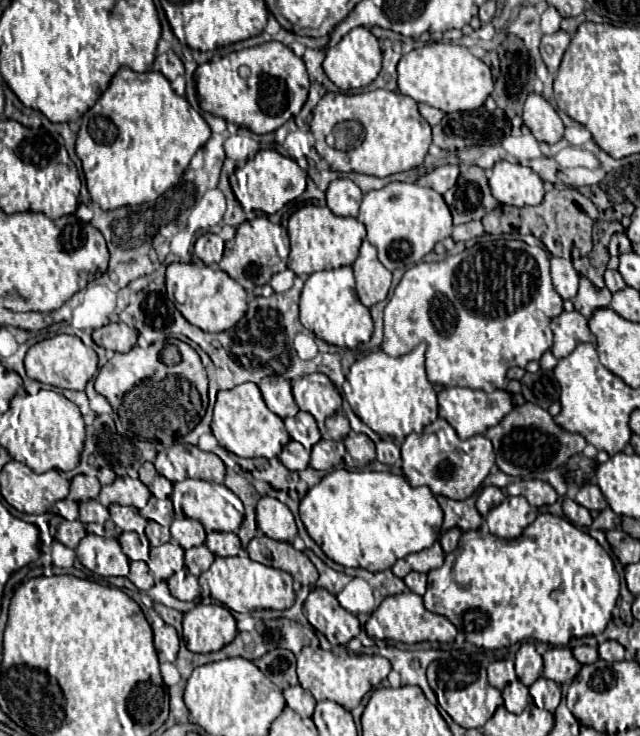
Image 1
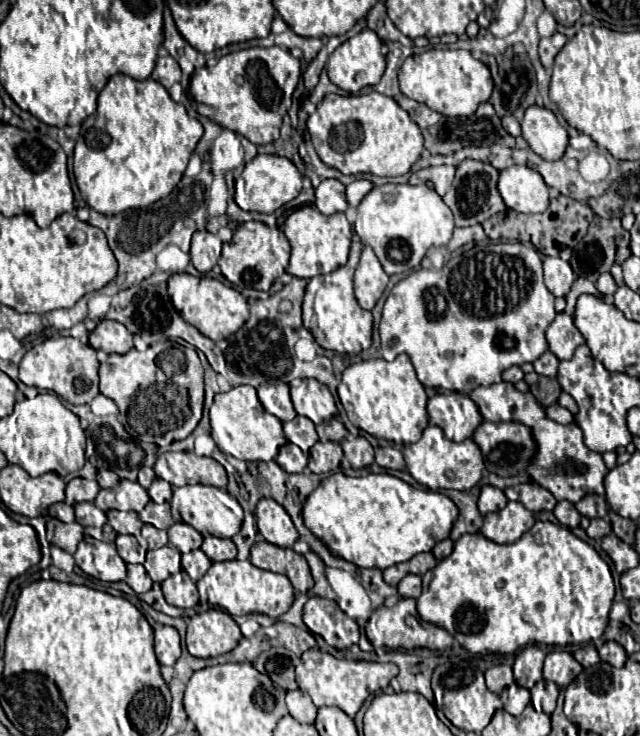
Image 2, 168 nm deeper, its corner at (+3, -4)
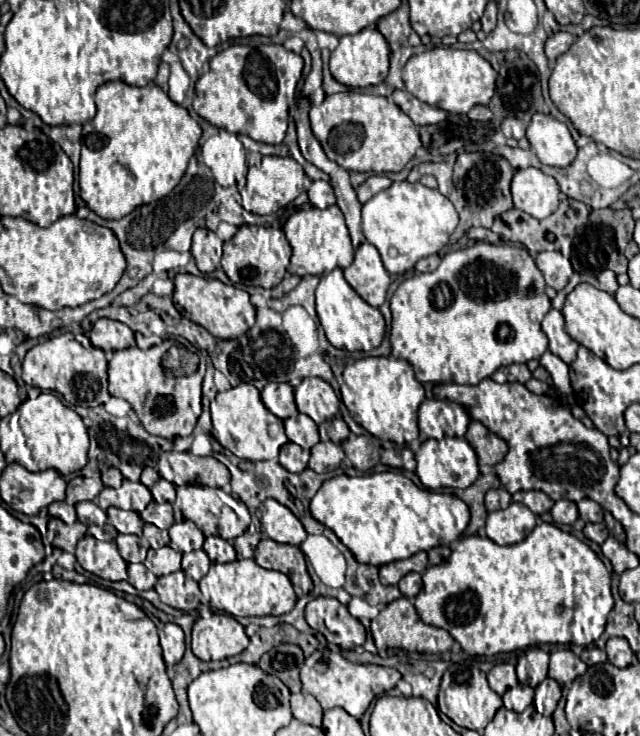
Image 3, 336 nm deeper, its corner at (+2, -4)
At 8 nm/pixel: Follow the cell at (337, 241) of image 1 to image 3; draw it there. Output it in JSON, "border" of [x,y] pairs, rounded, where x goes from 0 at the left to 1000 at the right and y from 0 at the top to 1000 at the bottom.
{"border":[[[519,279],[513,284],[494,284],[494,281],[475,281],[453,292],[453,298],[444,306],[444,317],[456,333],[456,352],[453,352],[453,371],[463,374],[506,374],[519,365],[541,365],[550,357],[553,338],[547,330],[547,319],[538,303],[534,287]]]}

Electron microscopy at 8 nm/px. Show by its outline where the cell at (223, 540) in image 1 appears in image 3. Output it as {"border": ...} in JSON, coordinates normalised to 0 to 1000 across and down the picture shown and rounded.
{"border":[[[325,730],[319,735],[319,749],[325,751],[331,765],[356,765],[369,762],[369,749],[363,735],[353,735],[347,730]]]}

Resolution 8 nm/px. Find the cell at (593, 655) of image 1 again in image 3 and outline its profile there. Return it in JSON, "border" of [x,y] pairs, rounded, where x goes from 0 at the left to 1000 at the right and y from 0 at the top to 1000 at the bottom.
{"border":[[[934,879],[916,882],[906,893],[913,895],[916,904],[931,904],[931,901],[944,901],[944,898],[947,898],[947,887],[944,887],[941,882],[934,882]]]}

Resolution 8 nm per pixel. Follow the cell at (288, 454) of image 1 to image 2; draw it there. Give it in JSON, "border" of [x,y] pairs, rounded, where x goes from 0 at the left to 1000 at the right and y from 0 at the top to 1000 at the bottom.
{"border":[[[445,602],[430,624],[448,643],[467,643],[480,635],[480,618],[458,602]]]}

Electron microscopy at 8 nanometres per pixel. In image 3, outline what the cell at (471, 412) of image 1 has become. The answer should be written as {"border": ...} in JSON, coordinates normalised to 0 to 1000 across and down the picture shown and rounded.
{"border":[[[666,542],[653,556],[656,599],[700,594],[725,594],[734,577],[734,561],[728,553],[697,542]]]}

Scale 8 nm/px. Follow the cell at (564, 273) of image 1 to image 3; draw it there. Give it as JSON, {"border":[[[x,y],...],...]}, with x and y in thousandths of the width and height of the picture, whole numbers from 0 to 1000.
{"border":[[[850,341],[841,344],[838,349],[838,360],[841,365],[850,371],[850,379],[859,390],[866,390],[869,395],[881,393],[897,371],[891,355],[884,349],[878,349],[878,344],[872,341]]]}

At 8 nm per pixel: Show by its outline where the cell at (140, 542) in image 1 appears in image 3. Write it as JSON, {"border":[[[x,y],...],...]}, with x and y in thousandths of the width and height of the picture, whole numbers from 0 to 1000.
{"border":[[[188,724],[183,727],[181,740],[197,765],[222,765],[228,760],[231,746],[222,743],[217,734],[213,727]]]}

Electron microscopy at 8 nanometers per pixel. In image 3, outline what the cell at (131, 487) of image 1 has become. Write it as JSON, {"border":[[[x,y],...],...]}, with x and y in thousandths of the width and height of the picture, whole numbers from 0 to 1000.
{"border":[[[194,651],[191,659],[183,664],[166,662],[150,678],[150,686],[156,692],[184,689],[194,693],[225,694],[225,689],[238,681],[238,670],[231,662],[225,662],[219,654],[206,655]]]}

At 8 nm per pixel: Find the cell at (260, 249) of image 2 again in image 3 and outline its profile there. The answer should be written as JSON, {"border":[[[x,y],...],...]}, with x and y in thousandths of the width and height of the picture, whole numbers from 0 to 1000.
{"border":[[[378,306],[372,317],[348,333],[347,365],[356,379],[369,387],[403,387],[425,393],[434,387],[453,357],[456,336],[441,311],[409,308],[409,306]]]}

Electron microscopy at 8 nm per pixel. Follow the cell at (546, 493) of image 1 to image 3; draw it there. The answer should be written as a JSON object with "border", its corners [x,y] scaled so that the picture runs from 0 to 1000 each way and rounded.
{"border":[[[819,667],[816,683],[819,683],[831,697],[838,697],[838,700],[859,694],[863,686],[866,686],[866,681],[863,681],[853,670],[847,670],[847,667]]]}

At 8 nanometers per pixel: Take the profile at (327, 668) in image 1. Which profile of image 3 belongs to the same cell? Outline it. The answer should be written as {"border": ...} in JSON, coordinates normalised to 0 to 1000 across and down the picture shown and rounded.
{"border":[[[500,882],[491,885],[472,904],[469,909],[469,925],[475,939],[481,939],[484,944],[491,944],[497,950],[497,955],[503,958],[506,966],[519,963],[519,961],[534,961],[541,963],[550,974],[563,977],[569,971],[569,966],[575,963],[575,958],[600,944],[603,939],[609,939],[613,933],[619,933],[619,928],[625,925],[625,912],[616,906],[597,906],[597,904],[566,904],[566,901],[550,901],[544,895],[538,895],[531,887],[519,887],[516,882]]]}

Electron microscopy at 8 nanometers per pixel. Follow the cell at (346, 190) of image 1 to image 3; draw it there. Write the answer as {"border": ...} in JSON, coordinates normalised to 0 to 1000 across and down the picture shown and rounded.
{"border":[[[491,246],[481,257],[481,268],[484,268],[488,279],[497,284],[513,284],[513,281],[525,279],[525,265],[513,246]]]}

